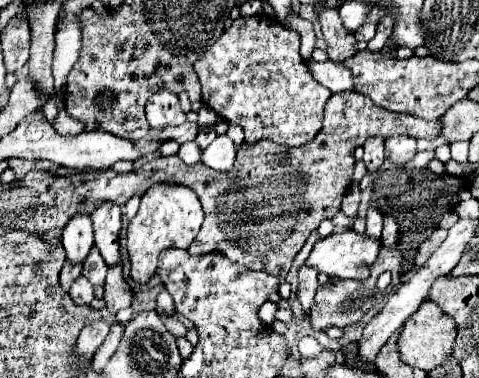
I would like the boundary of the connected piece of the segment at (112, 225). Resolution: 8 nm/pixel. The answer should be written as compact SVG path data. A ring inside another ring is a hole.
M100 204L92 212L92 222L94 222L94 244L98 246L102 258L106 260L108 266L122 264L122 254L120 254L120 208L116 204Z

